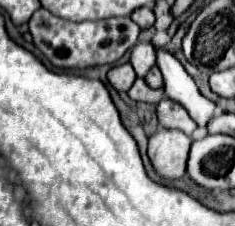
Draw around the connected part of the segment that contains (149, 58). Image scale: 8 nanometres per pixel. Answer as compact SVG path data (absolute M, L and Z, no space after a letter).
M150 42L146 44L136 44L132 48L132 56L130 56L130 64L136 70L138 78L144 78L148 74L148 70L156 64L156 50Z

